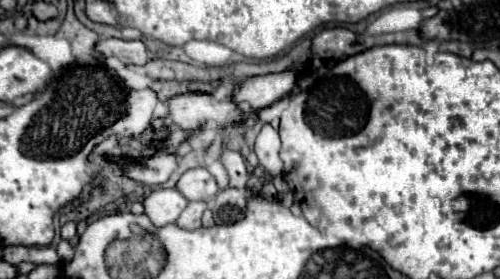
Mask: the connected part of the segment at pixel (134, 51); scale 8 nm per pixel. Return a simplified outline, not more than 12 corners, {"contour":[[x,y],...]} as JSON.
{"contour":[[101,39],[97,51],[125,65],[149,61],[143,41]]}

